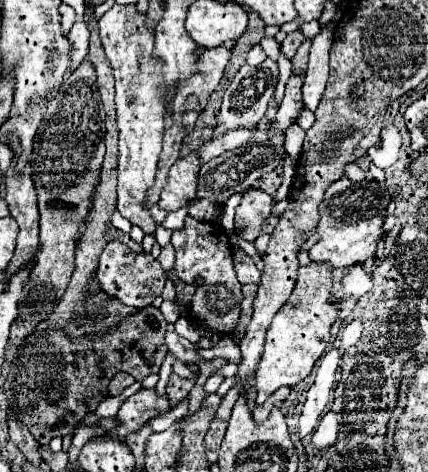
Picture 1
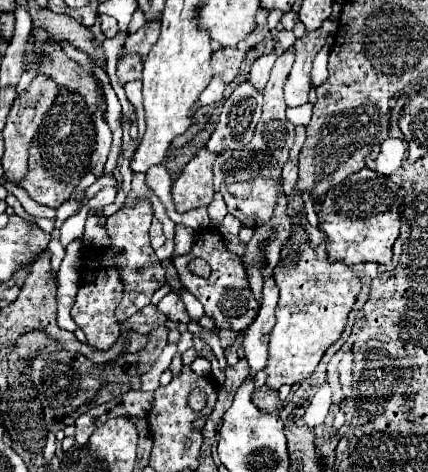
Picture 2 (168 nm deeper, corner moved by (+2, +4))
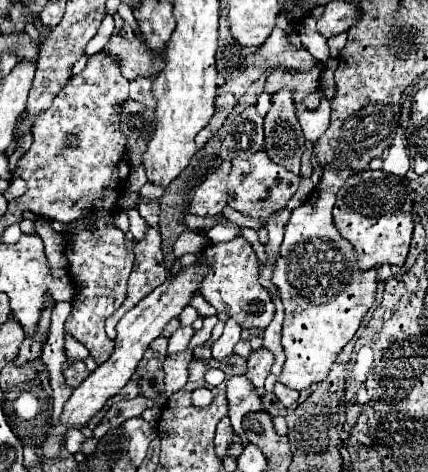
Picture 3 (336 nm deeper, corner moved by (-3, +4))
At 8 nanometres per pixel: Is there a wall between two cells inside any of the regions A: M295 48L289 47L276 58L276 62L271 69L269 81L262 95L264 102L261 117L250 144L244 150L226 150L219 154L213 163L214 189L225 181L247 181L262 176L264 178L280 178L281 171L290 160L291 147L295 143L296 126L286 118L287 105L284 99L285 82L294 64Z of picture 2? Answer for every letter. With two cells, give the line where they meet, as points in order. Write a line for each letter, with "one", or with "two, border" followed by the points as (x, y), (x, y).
A: one

